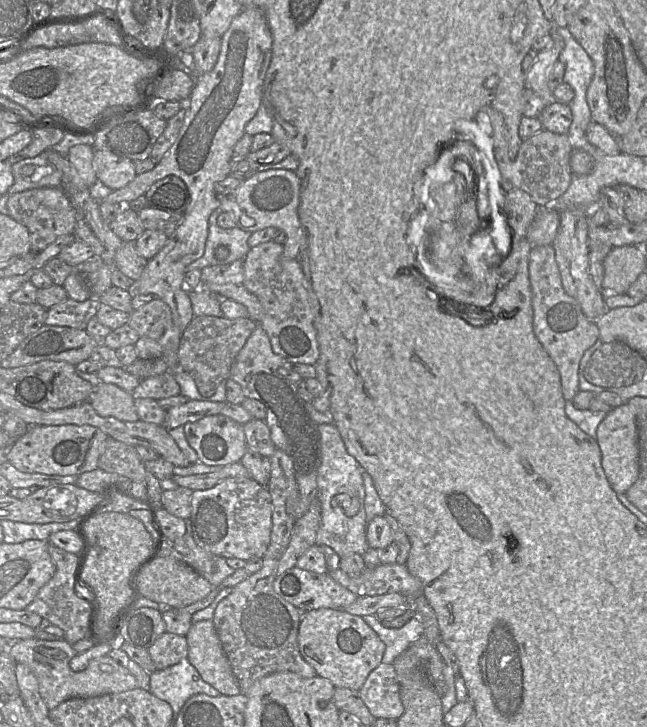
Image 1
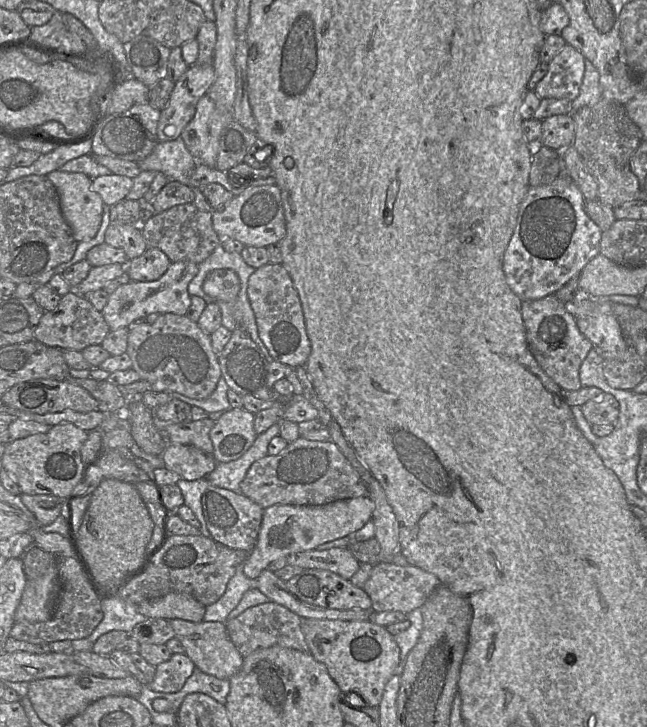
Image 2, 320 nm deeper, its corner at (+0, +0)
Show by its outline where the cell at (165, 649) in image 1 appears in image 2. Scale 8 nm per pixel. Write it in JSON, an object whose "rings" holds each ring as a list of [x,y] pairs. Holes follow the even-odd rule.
{"rings":[[[172,654],[170,659],[157,665],[156,672],[148,688],[154,692],[176,693],[182,689],[192,675],[195,665],[184,654]]]}

